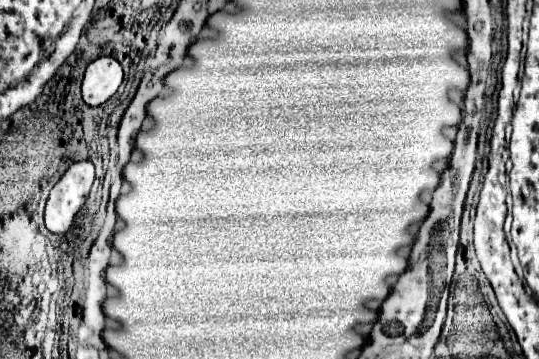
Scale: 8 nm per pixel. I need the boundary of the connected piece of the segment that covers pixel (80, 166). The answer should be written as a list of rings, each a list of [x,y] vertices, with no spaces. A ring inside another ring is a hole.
[[[75,162],[53,186],[45,206],[45,226],[53,234],[65,234],[75,220],[75,214],[85,204],[91,184],[95,180],[95,168],[87,162]]]

